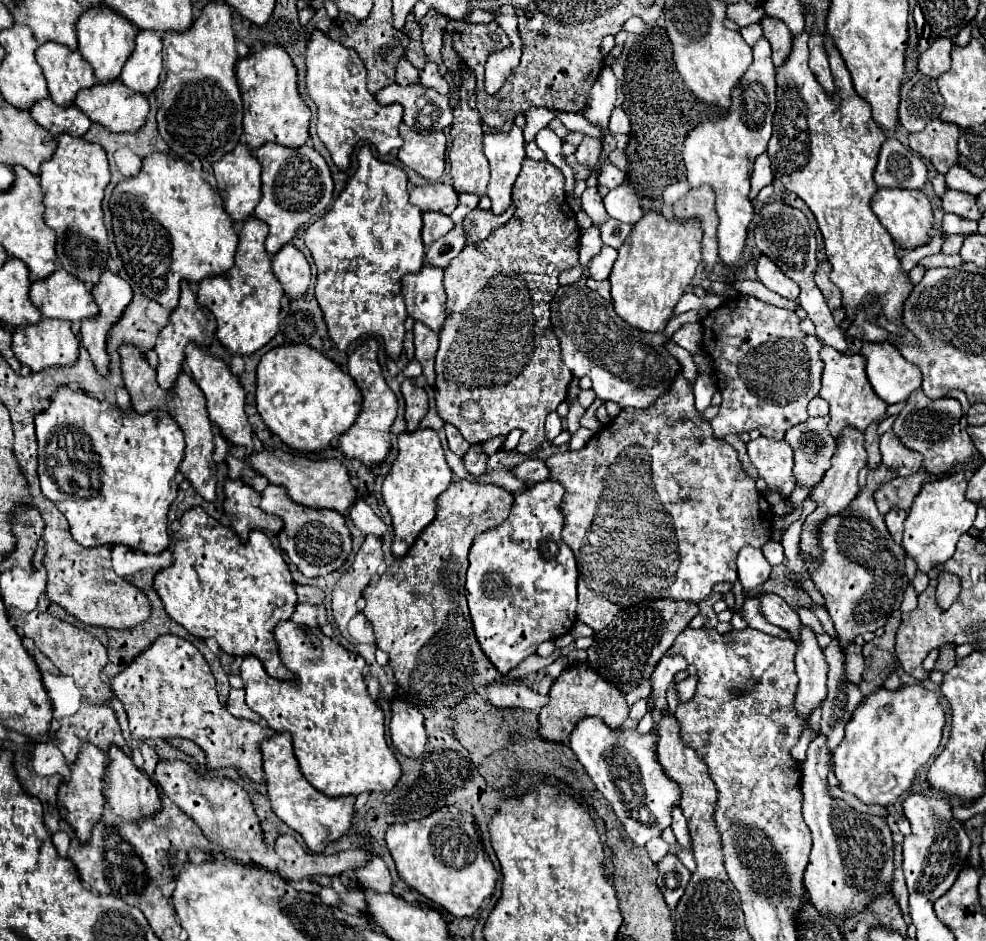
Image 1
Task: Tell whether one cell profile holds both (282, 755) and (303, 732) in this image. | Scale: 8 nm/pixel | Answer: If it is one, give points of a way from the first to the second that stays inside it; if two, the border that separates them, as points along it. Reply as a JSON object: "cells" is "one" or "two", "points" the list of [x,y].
{"cells":"two","points":[[275,733],[289,732],[291,734],[294,756],[298,761],[300,770],[306,777],[306,780],[318,792],[330,798],[353,796]]}

